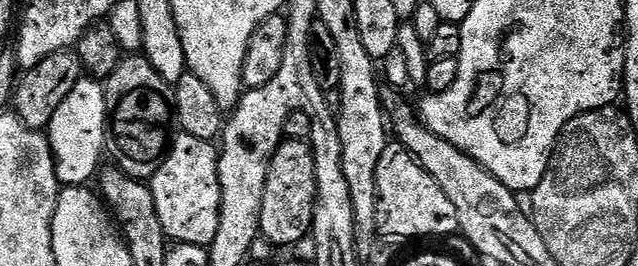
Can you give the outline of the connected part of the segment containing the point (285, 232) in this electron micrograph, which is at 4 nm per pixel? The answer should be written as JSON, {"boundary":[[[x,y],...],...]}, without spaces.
{"boundary":[[[281,140],[274,151],[262,195],[260,237],[272,245],[293,247],[314,229],[316,217],[316,168],[308,141]]]}

